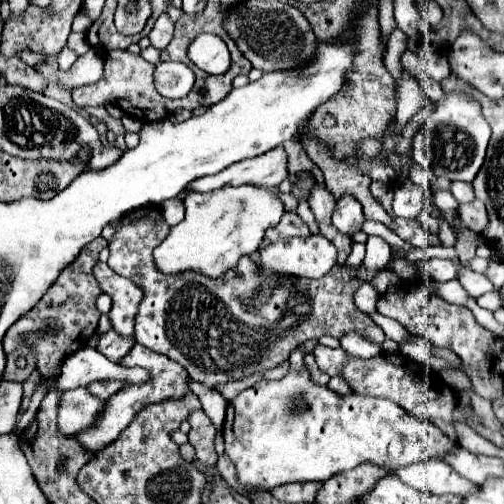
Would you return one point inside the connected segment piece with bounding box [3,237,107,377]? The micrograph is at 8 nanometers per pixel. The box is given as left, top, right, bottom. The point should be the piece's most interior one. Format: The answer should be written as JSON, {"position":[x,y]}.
{"position":[64,320]}

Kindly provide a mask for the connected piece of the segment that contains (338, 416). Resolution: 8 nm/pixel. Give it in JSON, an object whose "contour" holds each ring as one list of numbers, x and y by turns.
{"contour":[[289,371,281,381,259,381,255,387,239,393,227,405,227,417,222,428,225,453,235,463,239,483,247,487,259,487,271,491,277,485,297,481,325,481,337,473,351,471,361,463,375,463,389,471,415,465,427,459,441,459,455,447,453,439,447,439,433,423,411,417,399,405,389,399,347,395,339,397,327,387,319,387,311,381,309,371]]}

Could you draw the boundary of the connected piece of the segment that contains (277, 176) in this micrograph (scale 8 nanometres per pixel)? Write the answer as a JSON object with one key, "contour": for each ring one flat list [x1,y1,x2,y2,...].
{"contour":[[275,147,267,151,265,155,233,163,231,167,223,169,217,175,201,177,189,185,193,191,213,191,225,185,243,185,243,183,255,183,255,185,267,185,267,187,279,187,289,177,287,169,287,153,283,147]]}

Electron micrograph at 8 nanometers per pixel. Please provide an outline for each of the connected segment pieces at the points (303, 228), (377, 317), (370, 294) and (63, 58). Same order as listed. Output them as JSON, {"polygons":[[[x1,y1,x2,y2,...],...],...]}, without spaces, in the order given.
{"polygons":[[[285,213,281,223,267,231,267,239,271,239,271,241,291,239,291,237,309,237,309,235,311,235,309,227,297,213]],[[375,311,375,315,371,315,371,319,373,319,373,321,385,331,385,335,387,335,389,339,393,339,395,343,403,343,403,341,409,339,407,329,405,329,403,325,399,325,395,319,389,319,389,317,385,317,385,315,377,313,377,311]],[[363,285,355,293,355,303,363,313,373,313,375,311,375,301,377,301,377,291,373,285]],[[67,45,61,49,61,53,57,55,57,63,59,63,59,69,69,69,75,61,77,61,77,53,73,49,69,49]]]}

